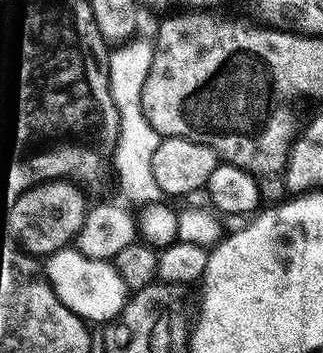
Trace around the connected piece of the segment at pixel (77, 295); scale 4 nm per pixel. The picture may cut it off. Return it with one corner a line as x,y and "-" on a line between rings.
69,246
47,257
46,271
57,298
85,322
111,322
128,304
128,281
111,259
99,260

